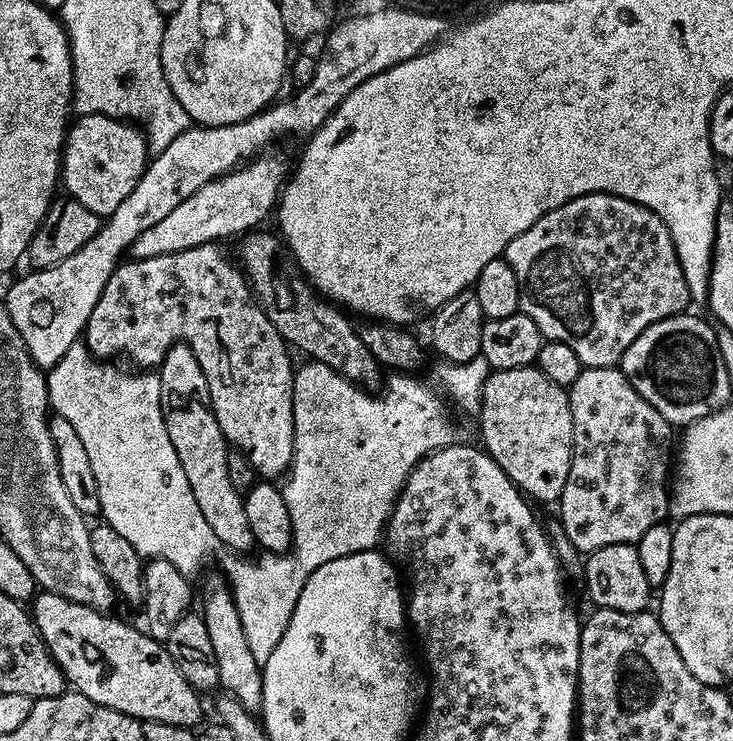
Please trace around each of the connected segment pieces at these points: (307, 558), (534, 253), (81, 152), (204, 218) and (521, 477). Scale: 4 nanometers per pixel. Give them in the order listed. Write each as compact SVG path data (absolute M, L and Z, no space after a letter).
M304 362L295 369L292 378L292 405L294 406L294 426L296 427L296 454L292 458L290 475L283 481L282 491L286 498L286 510L290 510L290 522L292 523L292 546L283 554L260 554L256 564L264 568L262 579L269 584L269 588L263 593L270 602L270 609L280 611L269 615L266 620L266 632L263 627L253 630L248 636L250 650L260 665L270 658L272 647L276 641L282 638L284 627L290 622L294 606L302 594L302 586L310 578L318 566L330 562L334 558L349 556L355 552L366 552L377 547L372 541L372 536L381 539L386 526L376 520L372 528L364 524L364 492L367 486L364 484L364 391L365 389L354 385L340 376L330 366L315 362Z
M591 192L550 210L545 216L538 218L538 222L534 222L534 226L530 226L530 230L518 234L518 238L514 238L505 246L503 259L508 261L508 265L512 267L518 278L520 311L530 318L534 318L534 326L538 326L545 341L553 340L570 346L570 350L574 350L574 354L578 354L581 365L586 368L611 368L619 365L624 351L628 349L630 342L634 342L634 338L638 338L638 334L642 334L642 330L646 330L659 320L681 315L687 309L684 307L689 307L690 304L686 290L686 278L682 274L682 266L678 262L676 247L662 218L658 218L658 214L654 214L646 206L635 204L633 200L627 200L621 196L611 196L609 192Z
M84 114L76 119L71 121L64 137L64 150L60 158L62 188L63 191L64 188L68 191L65 193L71 199L82 202L82 206L86 206L86 210L90 210L95 216L107 218L110 214L114 214L114 210L118 210L118 205L127 198L130 190L134 190L134 186L138 186L150 159L148 146L141 129L131 123L114 120L111 116L95 114Z
M261 154L253 156L251 160L243 163L238 168L220 176L216 180L206 182L206 186L202 186L194 194L190 194L190 198L186 198L186 202L181 202L174 210L170 210L170 214L166 214L166 218L162 218L155 226L149 226L147 230L138 234L138 238L134 238L130 249L131 259L145 260L146 258L158 258L158 252L162 254L174 254L182 250L190 250L197 248L203 244L211 244L213 242L224 242L227 236L243 237L245 234L259 229L260 224L268 215L273 215L274 209L277 207L278 201L282 195L282 189L286 183L286 172L284 176L284 160L280 156L268 156L269 154Z
M535 366L527 368L502 368L493 371L486 383L484 383L484 389L480 395L478 415L480 415L480 436L484 439L484 444L482 443L483 451L492 457L492 461L511 478L516 487L524 493L525 497L531 498L533 501L559 501L562 490L566 486L566 478L570 474L570 462L572 461L572 419L570 418L570 402L568 401L567 391L561 385L550 382L550 378L546 378L546 374L542 374L540 369Z

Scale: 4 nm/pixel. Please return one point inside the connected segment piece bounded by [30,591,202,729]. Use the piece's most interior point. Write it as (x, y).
(102, 657)

